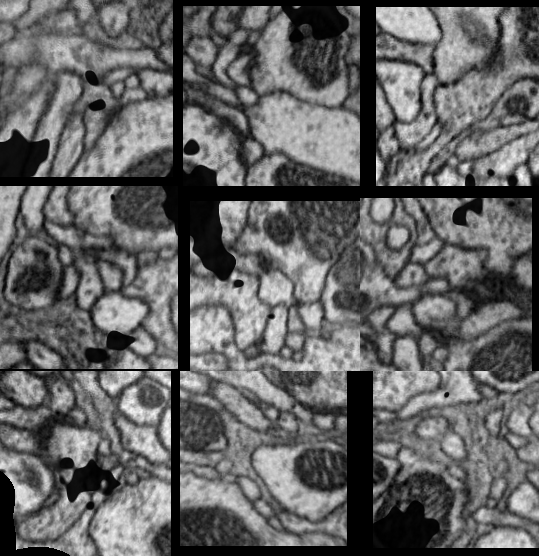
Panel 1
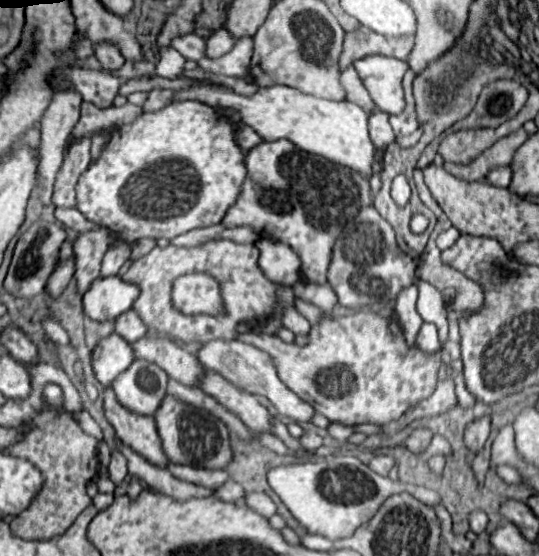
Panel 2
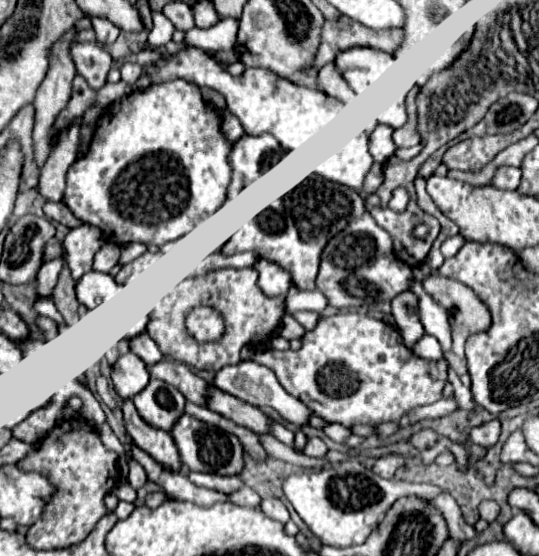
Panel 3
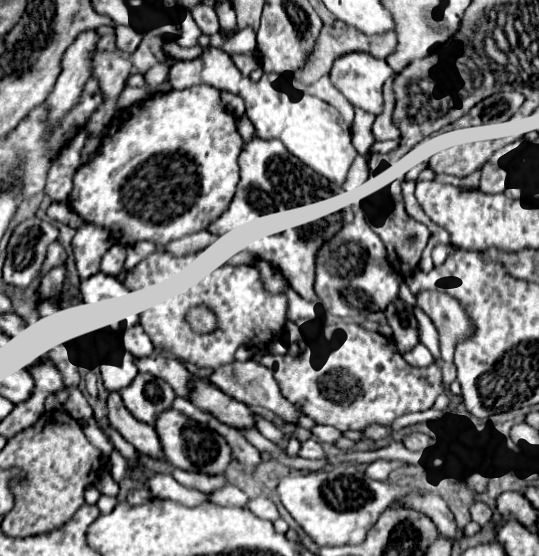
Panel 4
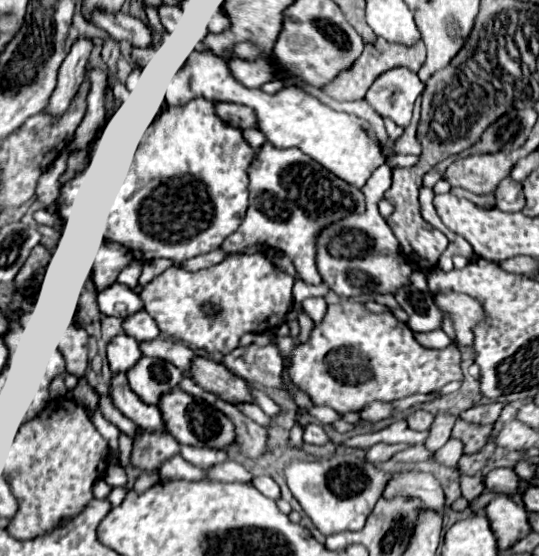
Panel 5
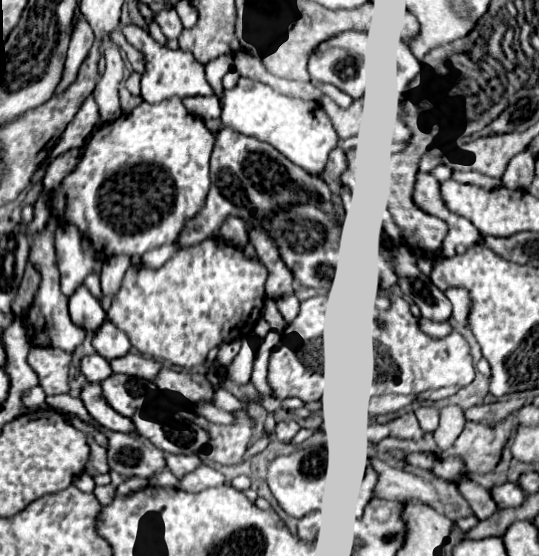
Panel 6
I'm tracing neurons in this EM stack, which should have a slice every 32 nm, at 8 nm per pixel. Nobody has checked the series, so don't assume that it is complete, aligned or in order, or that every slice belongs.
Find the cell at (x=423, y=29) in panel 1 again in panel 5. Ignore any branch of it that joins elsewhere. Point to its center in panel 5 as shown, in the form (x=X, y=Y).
(x=387, y=14)

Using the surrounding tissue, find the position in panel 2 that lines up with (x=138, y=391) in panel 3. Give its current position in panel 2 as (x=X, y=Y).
(x=116, y=372)

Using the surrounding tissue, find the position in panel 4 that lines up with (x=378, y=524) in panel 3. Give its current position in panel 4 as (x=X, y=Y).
(x=371, y=524)

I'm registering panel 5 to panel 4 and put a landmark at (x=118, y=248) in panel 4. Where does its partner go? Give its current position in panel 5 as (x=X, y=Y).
(x=136, y=263)

